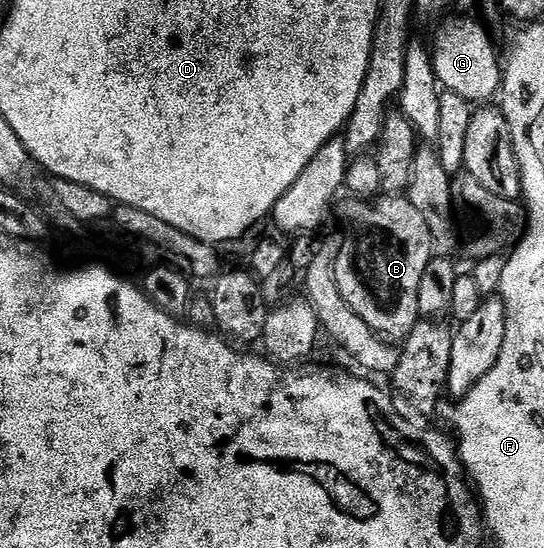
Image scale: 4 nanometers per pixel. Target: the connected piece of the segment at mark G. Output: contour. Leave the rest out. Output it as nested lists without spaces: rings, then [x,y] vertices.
[[[450,19],[435,28],[436,40],[430,43],[433,69],[439,86],[450,93],[458,93],[458,97],[466,97],[466,101],[473,105],[487,104],[497,98],[502,87],[501,56],[500,59],[496,56],[496,47],[484,32],[482,24],[472,19]]]

